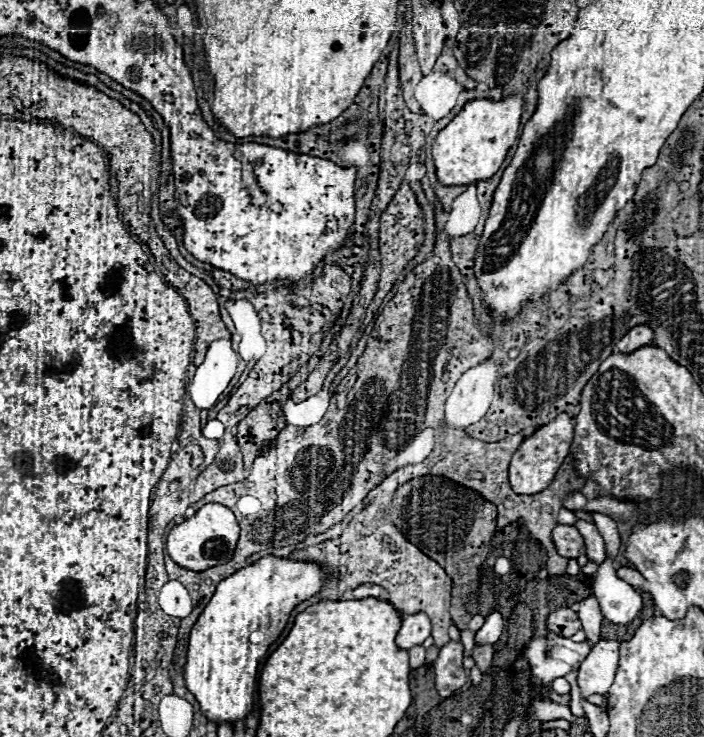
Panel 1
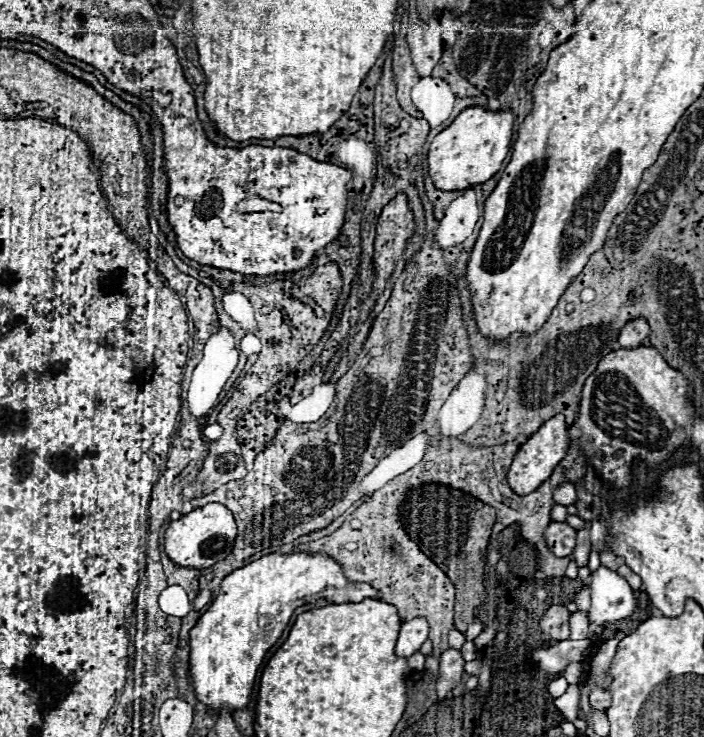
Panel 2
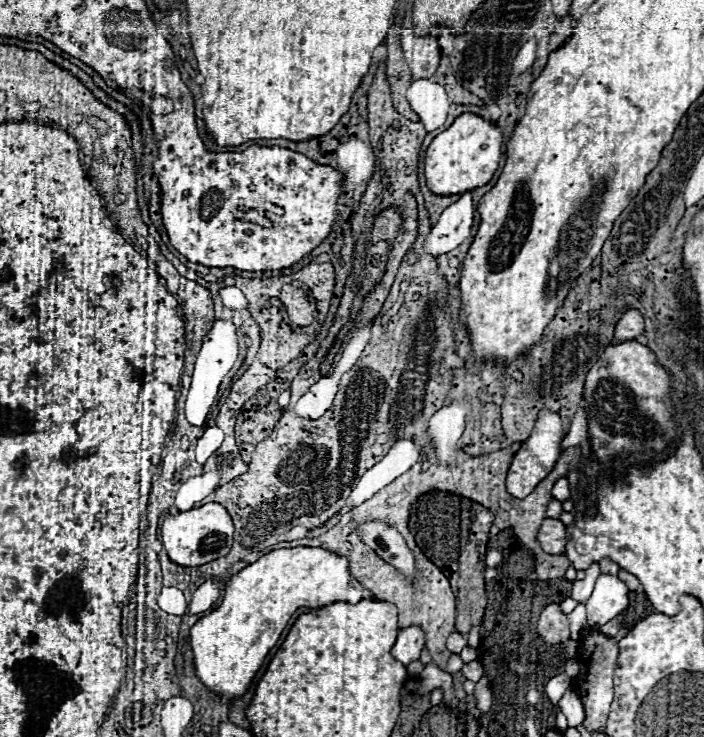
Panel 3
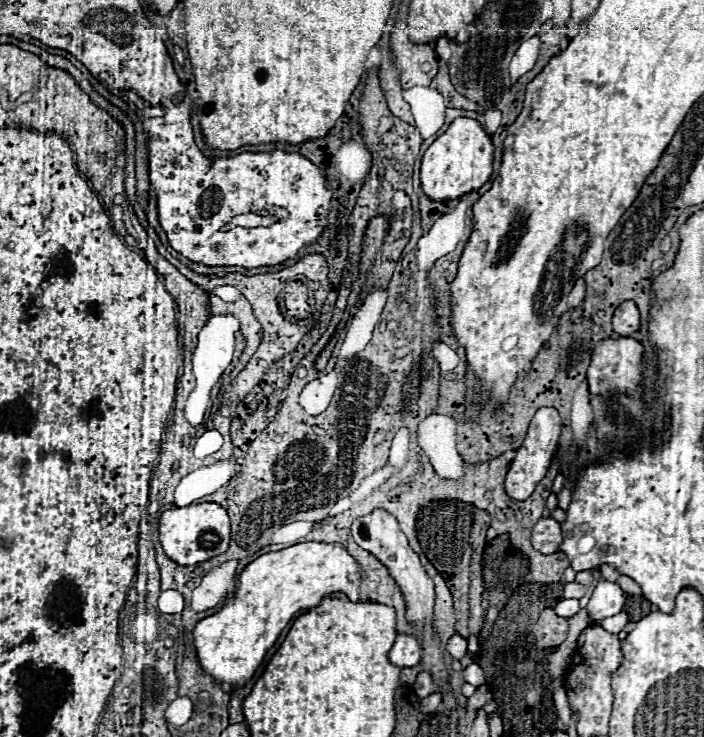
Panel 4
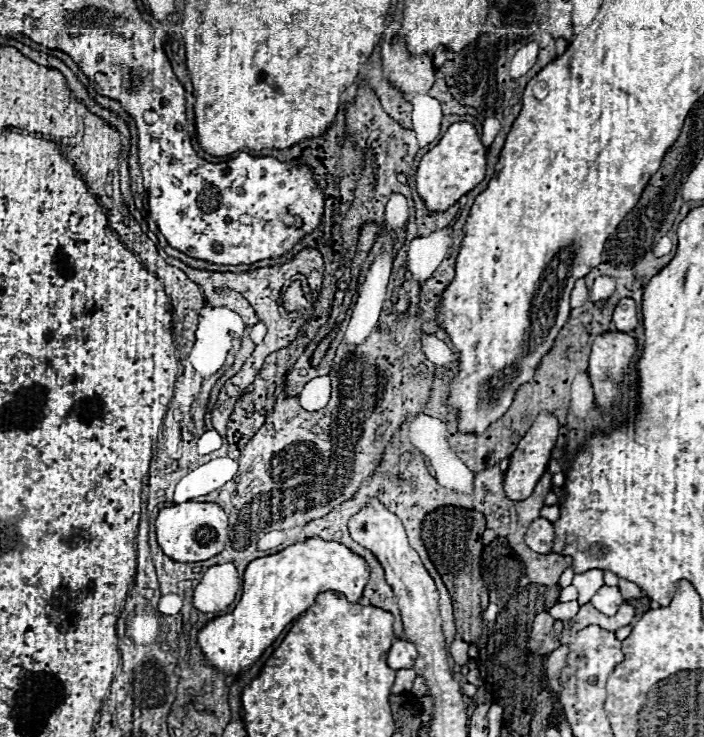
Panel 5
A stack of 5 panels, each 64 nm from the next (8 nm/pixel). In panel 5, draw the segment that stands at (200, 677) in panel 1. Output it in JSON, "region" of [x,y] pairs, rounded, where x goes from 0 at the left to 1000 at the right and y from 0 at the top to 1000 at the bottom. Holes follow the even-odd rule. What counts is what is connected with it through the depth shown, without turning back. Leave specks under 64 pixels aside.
{"region":[[[438,730],[435,735],[415,738],[403,744],[395,752],[372,754],[358,760],[347,773],[347,790],[344,790],[344,811],[332,822],[332,828],[324,836],[307,836],[298,844],[293,844],[281,858],[281,877],[293,893],[293,898],[321,917],[344,917],[355,904],[366,898],[366,893],[375,887],[381,877],[401,860],[406,847],[412,847],[420,836],[426,836],[438,822],[449,817],[449,809],[457,803],[486,803],[497,817],[509,817],[514,809],[517,795],[523,792],[526,773],[520,763],[500,752],[489,738],[483,735],[463,735],[457,730]]]}

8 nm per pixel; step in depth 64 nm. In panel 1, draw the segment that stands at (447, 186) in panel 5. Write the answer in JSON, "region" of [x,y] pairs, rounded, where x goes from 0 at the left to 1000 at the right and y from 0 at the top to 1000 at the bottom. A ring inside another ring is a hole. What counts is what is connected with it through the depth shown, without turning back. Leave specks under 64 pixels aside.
{"region":[[[744,128],[716,130],[702,138],[696,133],[668,136],[648,160],[625,176],[614,195],[614,214],[619,223],[622,244],[631,252],[673,250],[679,244],[693,244],[713,225],[724,198],[733,193],[739,179],[739,163],[744,152]]]}

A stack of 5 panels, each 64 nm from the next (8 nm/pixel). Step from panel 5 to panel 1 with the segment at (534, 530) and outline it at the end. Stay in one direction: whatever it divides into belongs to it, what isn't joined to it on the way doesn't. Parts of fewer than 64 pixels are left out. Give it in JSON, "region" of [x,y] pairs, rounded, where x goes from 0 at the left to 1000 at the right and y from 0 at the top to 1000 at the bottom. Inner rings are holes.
{"region":[[[793,711],[787,716],[784,727],[787,727],[787,738],[790,738],[793,749],[804,757],[821,757],[824,749],[830,746],[830,730],[815,714]]]}

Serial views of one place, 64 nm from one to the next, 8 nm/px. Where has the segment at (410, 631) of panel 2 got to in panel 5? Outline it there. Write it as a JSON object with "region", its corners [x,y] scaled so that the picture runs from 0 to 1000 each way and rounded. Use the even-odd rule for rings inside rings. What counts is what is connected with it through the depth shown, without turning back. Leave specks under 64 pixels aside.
{"region":[[[565,866],[554,885],[551,885],[551,904],[560,909],[571,909],[571,906],[585,906],[588,898],[594,893],[594,882],[582,868]]]}

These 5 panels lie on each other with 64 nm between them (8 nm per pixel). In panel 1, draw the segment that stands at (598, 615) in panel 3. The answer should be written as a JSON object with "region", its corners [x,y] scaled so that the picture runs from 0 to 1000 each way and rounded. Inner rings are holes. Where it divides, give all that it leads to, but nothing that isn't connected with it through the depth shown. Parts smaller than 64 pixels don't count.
{"region":[[[869,757],[855,763],[844,779],[841,803],[852,817],[855,836],[869,847],[895,847],[915,825],[912,806],[875,782]]]}

